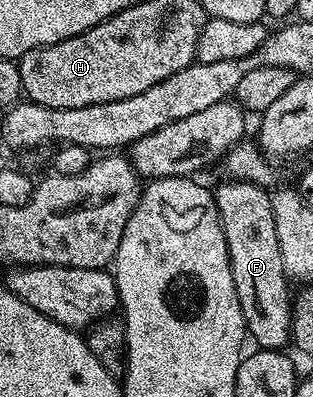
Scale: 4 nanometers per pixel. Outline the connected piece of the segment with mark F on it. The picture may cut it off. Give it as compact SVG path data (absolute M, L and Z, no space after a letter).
M231 179L219 188L214 188L215 204L219 210L219 220L223 225L227 252L231 258L231 272L233 273L233 285L237 289L237 301L241 305L243 325L246 334L255 342L259 349L278 351L288 346L291 339L291 313L293 310L293 291L289 286L289 280L285 273L285 265L281 261L281 245L277 241L277 221L273 221L273 209L271 208L271 195L268 188L259 187L249 181Z

